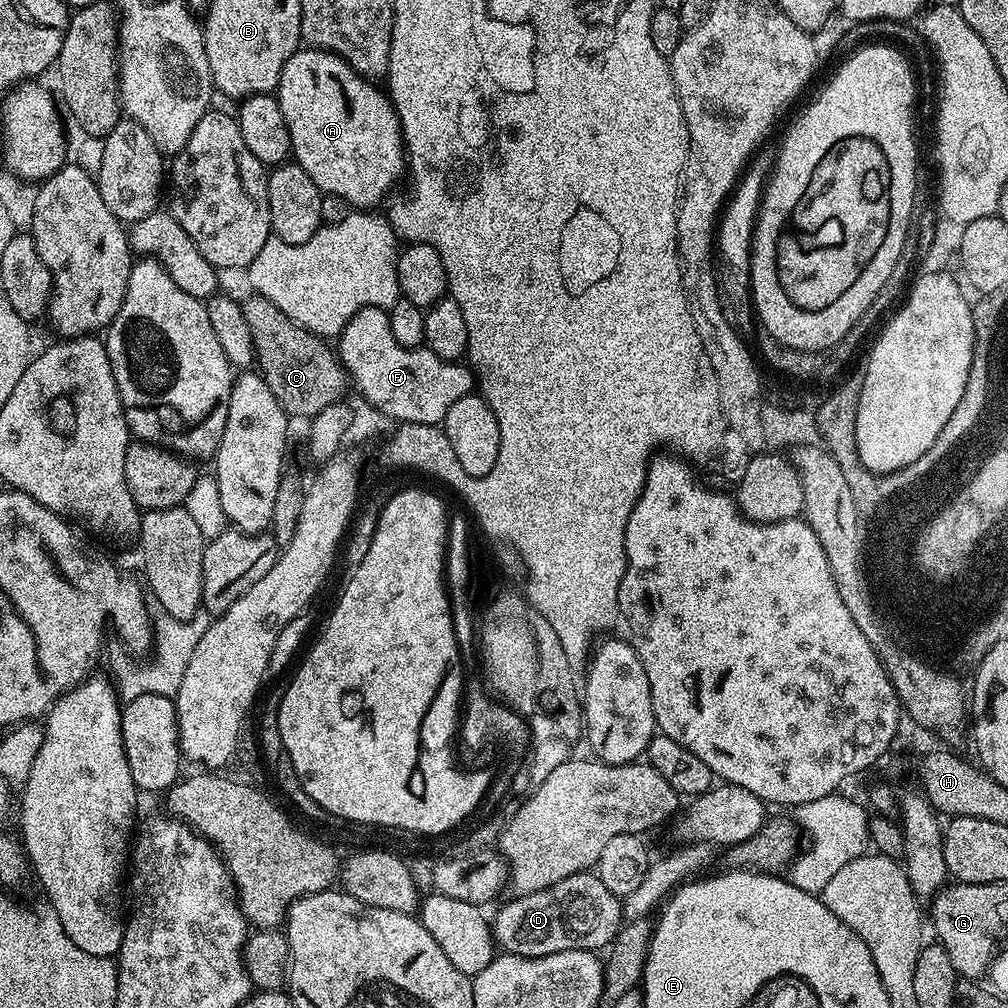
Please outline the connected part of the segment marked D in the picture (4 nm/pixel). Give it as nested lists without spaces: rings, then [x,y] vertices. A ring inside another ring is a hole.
[[[590,870],[564,878],[546,890],[512,898],[496,916],[493,915],[491,923],[493,941],[499,949],[522,957],[545,957],[546,954],[574,949],[596,952],[611,945],[623,924],[621,899]]]

